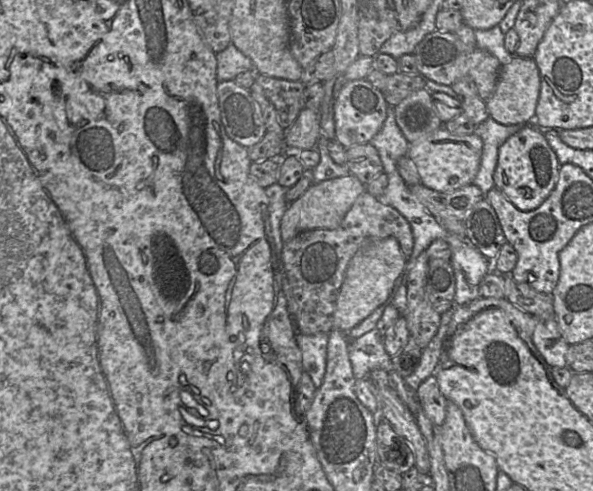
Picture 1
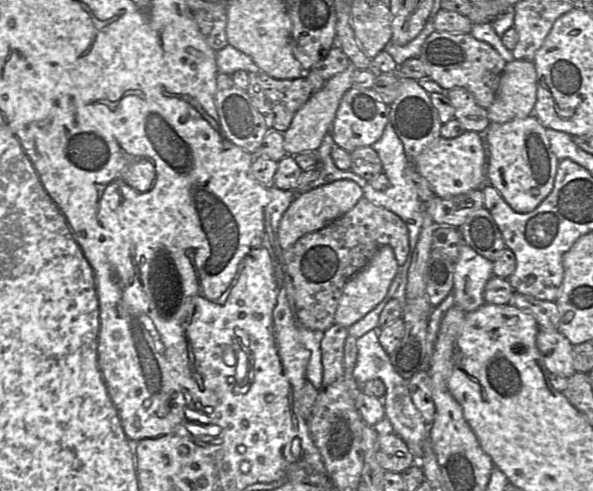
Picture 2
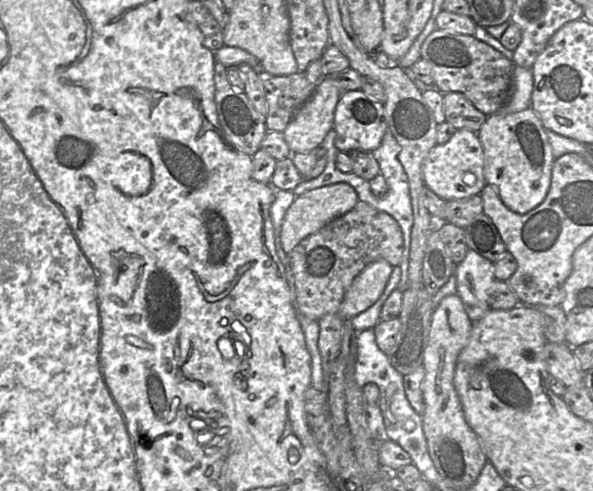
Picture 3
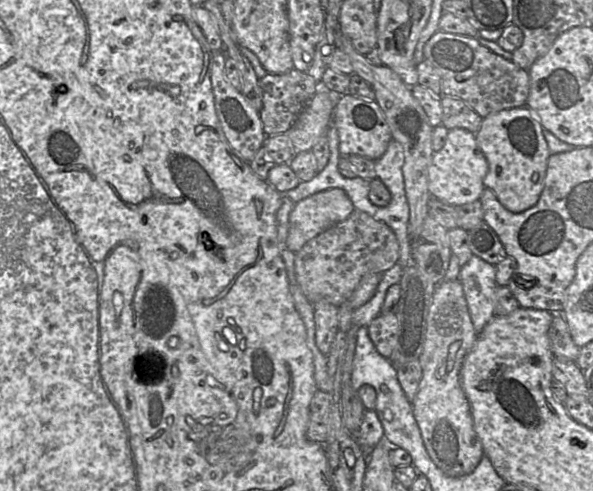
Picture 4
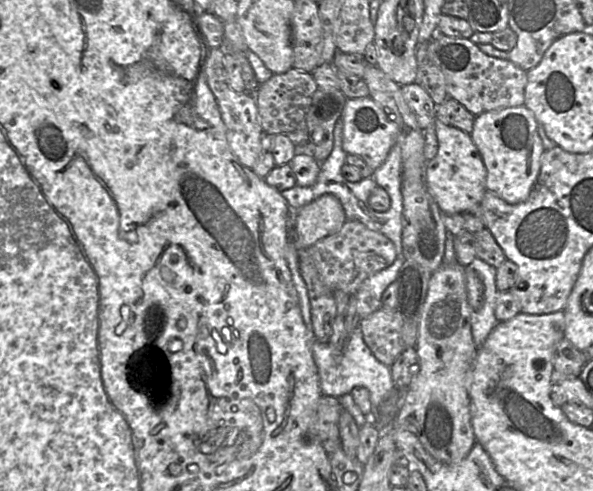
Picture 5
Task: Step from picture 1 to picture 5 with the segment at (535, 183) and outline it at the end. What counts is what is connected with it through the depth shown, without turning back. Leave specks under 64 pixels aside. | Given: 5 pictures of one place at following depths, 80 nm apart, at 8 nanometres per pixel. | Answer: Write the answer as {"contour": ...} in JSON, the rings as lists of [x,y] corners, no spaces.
{"contour":[[[525,105],[484,112],[475,117],[470,135],[487,170],[486,190],[509,204],[526,201],[539,176],[545,152],[533,112]]]}

